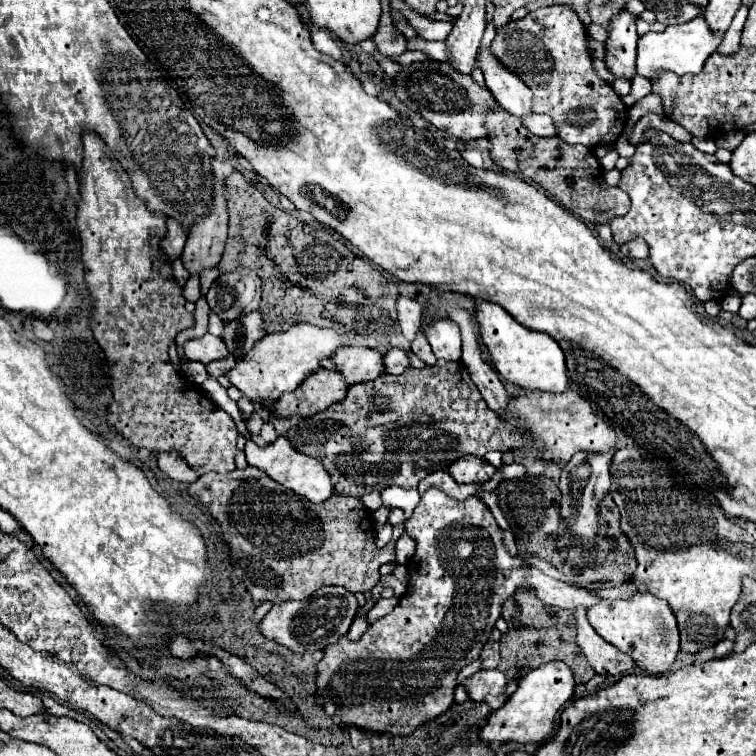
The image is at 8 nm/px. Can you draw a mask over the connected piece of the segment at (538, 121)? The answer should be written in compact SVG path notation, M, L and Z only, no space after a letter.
M532 115L530 119L522 119L522 123L540 137L556 137L554 121L548 115Z

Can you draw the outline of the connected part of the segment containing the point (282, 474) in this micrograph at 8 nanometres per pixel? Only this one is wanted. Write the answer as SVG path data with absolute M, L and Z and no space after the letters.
M278 437L268 447L258 447L258 445L252 443L252 439L248 439L244 451L246 451L246 459L248 459L248 463L252 467L262 469L268 477L272 477L280 485L296 491L298 495L306 497L312 503L322 503L334 493L334 485L332 485L332 481L328 477L328 471L324 471L322 463L316 457L310 457L306 453L296 451L296 447L286 437Z

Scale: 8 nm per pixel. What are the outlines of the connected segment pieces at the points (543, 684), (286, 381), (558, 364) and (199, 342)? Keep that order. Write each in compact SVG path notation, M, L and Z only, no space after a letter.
M562 661L544 663L540 669L534 669L520 679L518 689L506 701L504 707L500 707L498 711L492 711L492 715L488 717L488 723L479 731L480 739L492 745L508 743L508 741L516 741L516 743L544 741L554 731L554 721L558 711L572 699L574 687L576 687L576 681L566 663Z
M298 323L284 333L270 333L256 349L248 351L246 357L236 361L236 367L228 371L228 379L234 387L238 387L250 401L260 401L262 405L278 399L284 391L296 391L304 379L322 369L324 361L330 361L332 355L342 347L342 337L334 329L314 327L310 323Z
M488 301L476 307L476 319L480 325L482 343L488 347L492 355L494 369L506 381L522 389L540 389L550 393L562 393L568 387L564 353L560 351L558 343L550 335L522 327L508 311Z
M206 333L200 339L192 339L184 345L184 353L192 361L200 361L202 365L210 365L216 359L224 359L228 355L228 349L220 337L214 337Z

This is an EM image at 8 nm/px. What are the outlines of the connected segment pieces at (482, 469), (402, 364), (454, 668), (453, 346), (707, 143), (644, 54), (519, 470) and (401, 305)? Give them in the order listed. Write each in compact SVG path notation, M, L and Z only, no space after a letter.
M466 455L448 467L448 473L456 479L456 483L486 483L496 473L496 467L486 459Z
M392 349L388 351L384 357L386 361L386 371L388 373L402 373L406 367L410 367L410 351L402 351L402 349Z
M428 487L412 517L406 521L406 533L416 541L416 553L408 561L408 591L400 597L394 611L376 619L358 641L344 635L324 651L324 657L318 663L318 703L336 703L336 717L342 727L354 725L370 731L408 735L424 721L442 715L454 701L460 669L478 659L494 623L502 615L504 601L520 587L528 587L540 601L560 609L588 609L600 601L586 589L574 589L568 583L550 579L536 567L526 565L518 555L510 555L500 525L488 505L476 495L456 501L440 487Z
M438 319L438 321L430 323L424 331L426 331L428 343L432 345L436 359L460 361L460 357L462 357L462 353L460 353L460 329L456 327L456 323L448 321L448 319L442 319L442 321Z
M693 137L691 143L694 147L696 147L696 149L702 151L703 153L714 154L718 149L714 140L708 137Z
M704 15L682 23L682 25L668 25L666 31L662 33L648 33L644 37L638 39L638 57L636 57L636 71L642 77L652 77L652 71L674 71L676 75L686 75L686 73L700 73L706 59L718 51L718 47L722 45L724 35L716 33L710 29L710 25L706 23Z
M512 463L512 465L502 465L500 473L502 473L502 479L504 479L504 481L508 481L508 479L522 477L522 475L526 473L526 469L524 469L522 465L518 465L518 463Z
M398 297L396 301L396 309L398 309L398 321L402 327L402 333L406 339L414 339L416 331L420 329L420 313L422 313L422 305L414 299L408 297Z

